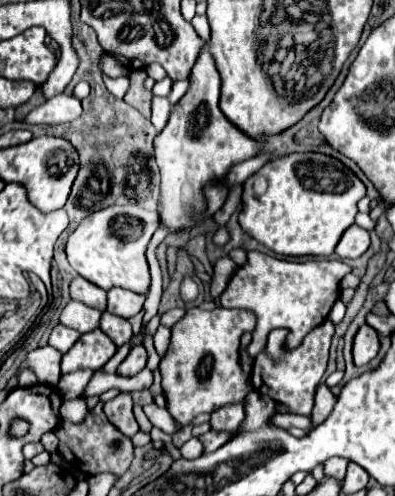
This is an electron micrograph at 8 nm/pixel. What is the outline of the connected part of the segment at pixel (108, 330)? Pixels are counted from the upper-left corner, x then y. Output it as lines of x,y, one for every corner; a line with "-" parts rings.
108,311
102,313
102,321
100,321
100,329
116,343
116,347
122,347
124,343
128,343
132,339
132,327
126,319
112,315

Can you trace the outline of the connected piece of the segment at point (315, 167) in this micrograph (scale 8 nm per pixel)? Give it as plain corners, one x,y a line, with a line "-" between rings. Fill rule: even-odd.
292,153
284,155
280,159
268,161
258,173
254,173
250,179
244,183
242,191
242,203
244,209
238,217
240,227
244,233
254,237
258,243
268,247
270,251
278,255
288,255
288,257
302,257
302,255
316,255
316,257
326,257
334,253
336,243
340,241
340,235
354,223
354,217
358,213
356,203
366,195
366,187
362,181
346,169
338,159
320,155
320,153
-
264,177
268,187
264,193
254,191
254,183

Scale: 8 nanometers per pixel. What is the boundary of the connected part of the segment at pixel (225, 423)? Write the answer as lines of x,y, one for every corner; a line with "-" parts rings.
244,399
238,401
238,403
224,405
218,411
214,411
212,419
210,419
210,425
212,425
212,429
228,431
228,429
240,427
242,419
244,419

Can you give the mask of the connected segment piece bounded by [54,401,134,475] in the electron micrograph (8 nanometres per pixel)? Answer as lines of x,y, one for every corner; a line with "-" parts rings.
102,401
88,411
86,419
82,423
68,423
62,421
60,427
54,429
54,433
60,439
58,445
58,453
70,461
76,463
80,467
82,473
86,475
96,475
96,473
114,473
114,475
124,475
126,469
132,463
132,441
124,435
120,435
120,431
116,431
112,427
112,423
108,423
108,419
104,419
104,411
102,411

